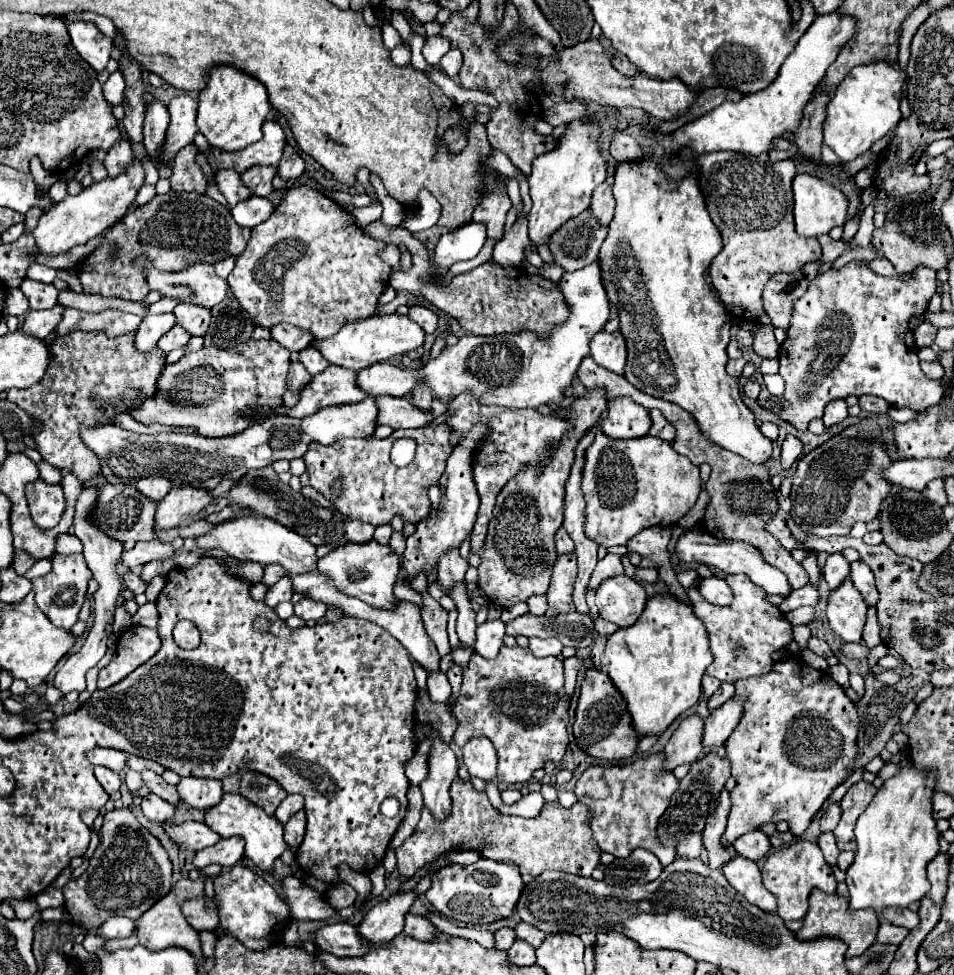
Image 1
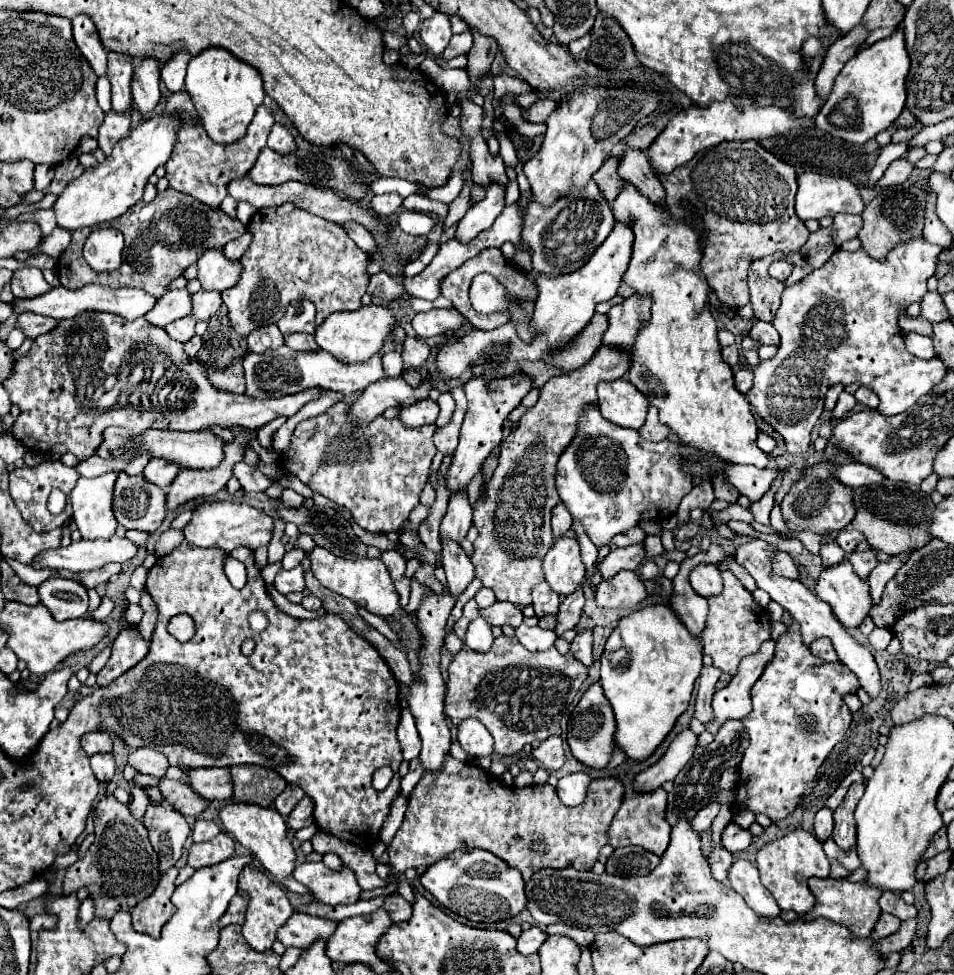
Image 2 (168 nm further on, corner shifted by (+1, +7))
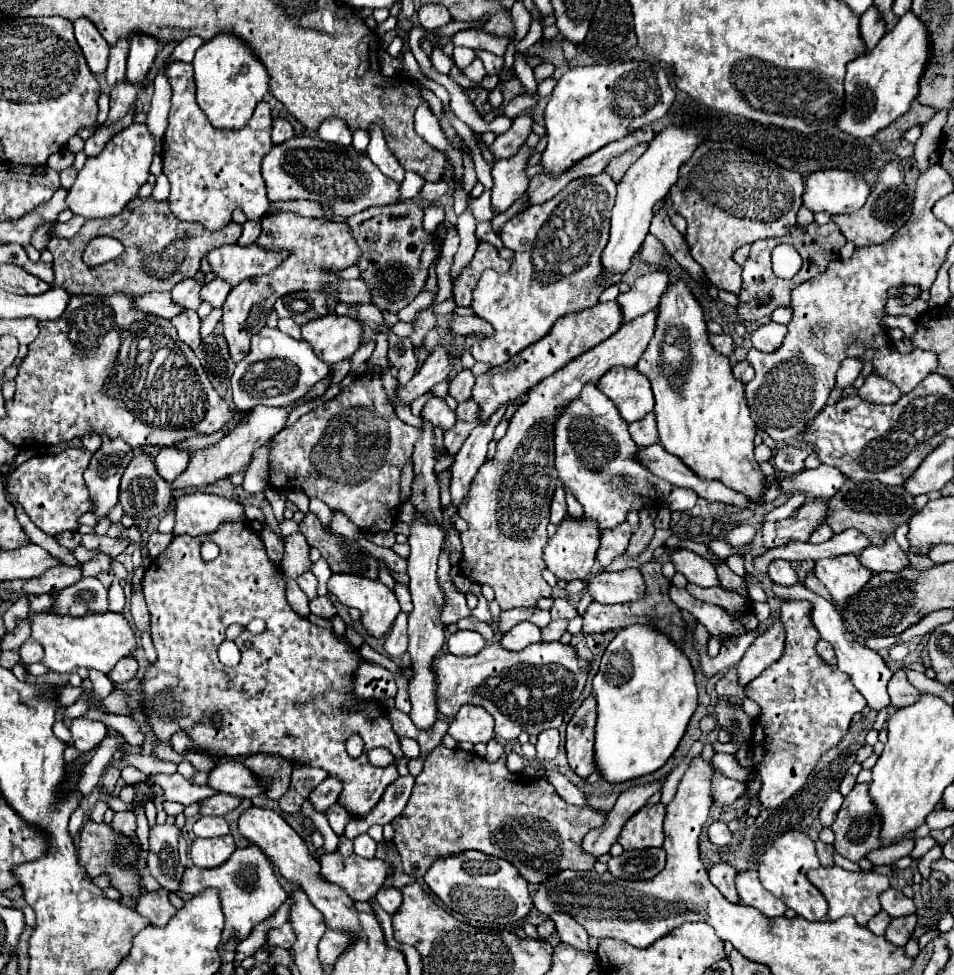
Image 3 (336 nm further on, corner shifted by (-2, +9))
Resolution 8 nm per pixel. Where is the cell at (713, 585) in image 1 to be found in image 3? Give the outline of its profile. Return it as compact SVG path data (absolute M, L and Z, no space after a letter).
M675 549L669 555L669 561L675 565L675 571L683 573L689 583L695 583L699 587L713 587L719 585L717 571L711 561L699 557L697 553L689 549Z

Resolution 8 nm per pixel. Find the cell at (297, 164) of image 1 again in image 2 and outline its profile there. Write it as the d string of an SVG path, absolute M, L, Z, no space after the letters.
M276 123L268 135L268 147L272 151L276 151L278 155L288 155L288 153L294 153L296 151L296 143L294 143L294 137L290 135L290 131Z

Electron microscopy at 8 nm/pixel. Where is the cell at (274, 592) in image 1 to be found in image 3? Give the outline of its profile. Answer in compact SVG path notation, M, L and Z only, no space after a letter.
M311 571L303 573L297 577L297 585L303 589L303 593L309 597L309 599L315 599L317 597L317 579Z

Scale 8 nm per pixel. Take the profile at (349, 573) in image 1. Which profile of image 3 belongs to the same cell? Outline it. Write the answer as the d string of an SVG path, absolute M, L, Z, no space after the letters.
M331 575L331 579L327 581L327 591L331 595L335 595L337 603L341 603L343 607L359 609L361 611L361 623L363 623L365 631L375 639L381 639L391 629L395 617L401 611L395 593L391 589L387 589L381 581L359 579L357 575Z

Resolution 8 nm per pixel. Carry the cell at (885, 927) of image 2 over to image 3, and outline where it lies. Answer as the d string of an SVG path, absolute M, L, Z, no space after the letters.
M879 911L879 913L867 923L867 929L873 931L875 935L885 935L885 929L887 929L889 921L891 921L891 917L889 917L885 911Z

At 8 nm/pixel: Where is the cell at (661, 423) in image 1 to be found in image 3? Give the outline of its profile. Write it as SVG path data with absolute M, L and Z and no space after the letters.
M649 413L647 417L643 417L635 423L629 423L629 433L631 433L631 439L639 447L647 447L647 445L657 443L659 437L657 437L657 431L655 431L655 415Z

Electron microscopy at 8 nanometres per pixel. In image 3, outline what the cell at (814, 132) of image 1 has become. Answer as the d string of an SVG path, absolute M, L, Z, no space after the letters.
M869 7L863 15L861 15L861 37L867 45L867 49L873 49L881 37L885 35L885 21L881 19L879 11L875 7Z

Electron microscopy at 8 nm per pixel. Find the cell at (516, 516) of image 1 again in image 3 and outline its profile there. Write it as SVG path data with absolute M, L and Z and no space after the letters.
M657 309L623 323L611 339L579 355L579 359L573 359L567 367L535 385L527 395L527 403L523 403L509 421L505 437L497 441L495 457L487 459L471 481L469 493L457 511L469 525L461 535L463 559L459 567L467 579L493 587L495 601L503 611L535 607L541 597L551 597L551 587L541 577L541 571L545 569L543 547L549 539L547 511L557 487L555 455L551 447L553 419L557 419L559 411L563 411L571 399L579 397L585 383L597 383L615 365L635 367L639 355L643 355L651 341L655 319Z

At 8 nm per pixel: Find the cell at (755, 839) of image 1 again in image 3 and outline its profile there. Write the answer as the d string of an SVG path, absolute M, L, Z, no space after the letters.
M713 821L713 823L707 827L707 837L709 837L709 841L711 841L713 845L719 845L719 847L729 845L729 841L731 841L731 833L729 833L727 825L721 823L721 821Z

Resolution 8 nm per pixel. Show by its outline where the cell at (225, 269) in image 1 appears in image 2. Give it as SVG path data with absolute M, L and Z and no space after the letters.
M246 231L242 237L238 237L236 241L230 241L230 243L222 249L224 255L226 255L226 259L230 259L230 261L238 261L238 259L242 257L244 249L248 249L250 241L252 241L252 235L250 235L248 231Z

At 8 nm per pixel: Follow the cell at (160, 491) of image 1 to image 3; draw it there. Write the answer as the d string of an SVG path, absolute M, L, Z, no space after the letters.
M163 447L155 457L157 471L167 483L173 483L175 477L187 469L187 463L189 463L189 451L179 447Z

